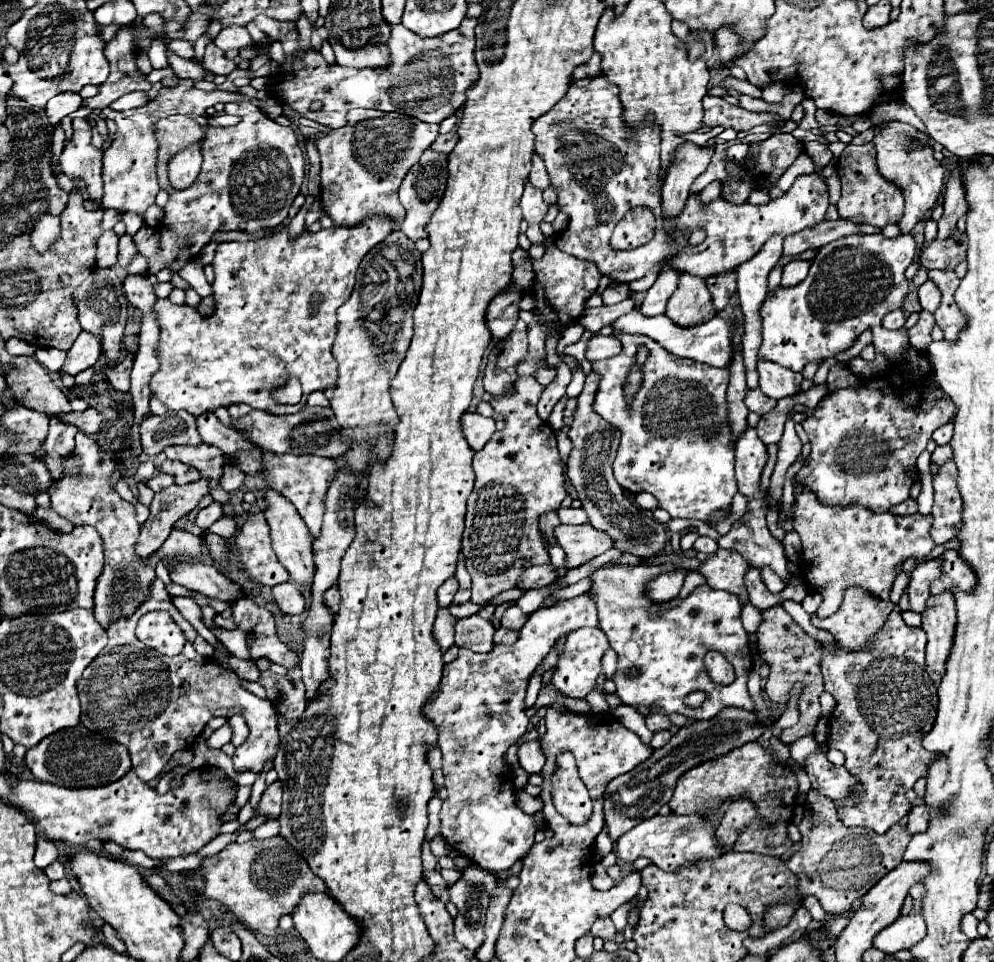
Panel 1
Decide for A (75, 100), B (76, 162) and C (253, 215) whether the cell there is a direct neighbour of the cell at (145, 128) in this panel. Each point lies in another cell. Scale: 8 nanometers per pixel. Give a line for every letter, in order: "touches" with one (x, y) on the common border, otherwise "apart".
A: apart
B: touches (101, 175)
C: touches (157, 151)

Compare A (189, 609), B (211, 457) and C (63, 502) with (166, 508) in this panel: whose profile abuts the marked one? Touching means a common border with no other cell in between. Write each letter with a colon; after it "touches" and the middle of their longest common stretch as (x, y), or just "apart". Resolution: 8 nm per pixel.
A: apart
B: touches (207, 482)
C: touches (158, 548)

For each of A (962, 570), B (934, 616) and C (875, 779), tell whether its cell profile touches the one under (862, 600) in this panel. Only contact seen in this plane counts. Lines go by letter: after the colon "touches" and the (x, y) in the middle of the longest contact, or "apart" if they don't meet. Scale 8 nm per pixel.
A: apart
B: apart
C: touches (868, 640)

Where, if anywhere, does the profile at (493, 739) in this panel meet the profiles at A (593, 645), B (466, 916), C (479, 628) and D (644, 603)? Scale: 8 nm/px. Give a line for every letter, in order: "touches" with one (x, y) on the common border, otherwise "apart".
A: touches (580, 628)
B: touches (483, 867)
C: touches (477, 651)
D: touches (595, 606)

